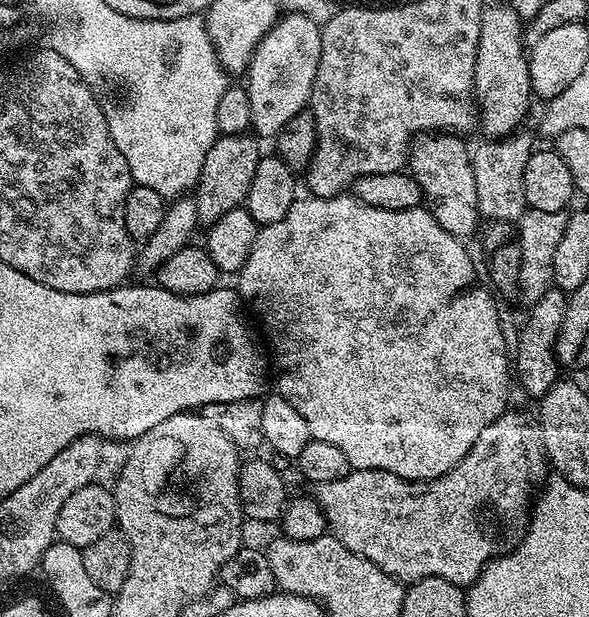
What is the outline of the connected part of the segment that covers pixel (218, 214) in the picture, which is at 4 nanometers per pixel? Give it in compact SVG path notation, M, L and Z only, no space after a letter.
M252 134L239 136L217 135L214 146L206 154L206 162L202 162L200 181L194 189L199 223L210 226L222 218L222 214L230 214L230 210L241 207L247 201L250 182L254 182L254 170L258 170L258 162L262 155L261 141Z

